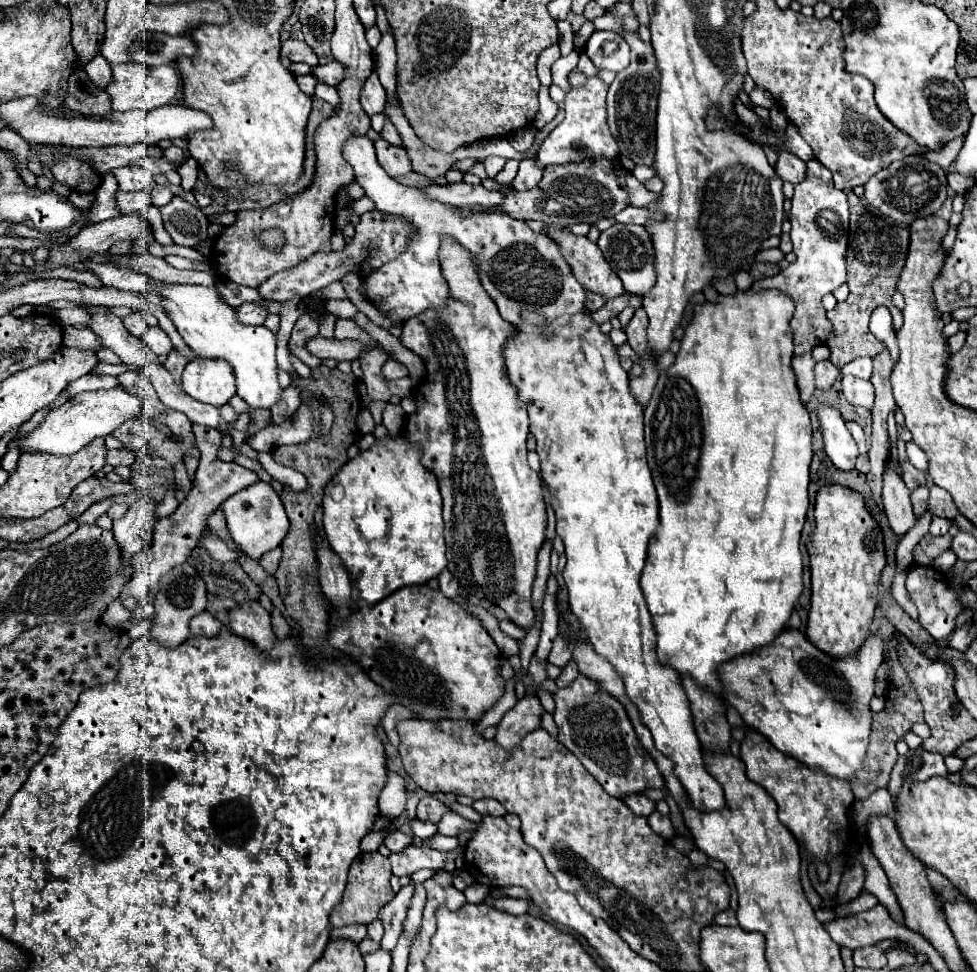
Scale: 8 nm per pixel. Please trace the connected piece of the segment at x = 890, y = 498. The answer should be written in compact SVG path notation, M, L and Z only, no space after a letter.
M895 471L885 473L883 483L885 483L883 485L885 515L889 519L893 533L903 537L915 525L915 515L911 507L911 491L905 487L903 479L897 477Z

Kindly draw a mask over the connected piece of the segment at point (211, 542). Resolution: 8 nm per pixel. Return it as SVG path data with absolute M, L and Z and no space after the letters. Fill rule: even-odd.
M209 533L209 537L205 537L201 543L203 543L203 547L209 551L209 555L211 555L213 559L221 561L221 563L225 563L225 561L237 561L237 557L239 557L239 553L231 551L223 539L219 539L219 537L211 535L211 533Z

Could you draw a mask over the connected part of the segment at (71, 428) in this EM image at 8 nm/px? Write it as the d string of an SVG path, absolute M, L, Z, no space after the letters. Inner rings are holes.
M121 385L111 391L85 391L63 407L51 409L49 415L25 437L19 439L21 453L49 453L49 455L73 455L97 437L109 435L123 421L139 417L143 403L139 397L127 393Z

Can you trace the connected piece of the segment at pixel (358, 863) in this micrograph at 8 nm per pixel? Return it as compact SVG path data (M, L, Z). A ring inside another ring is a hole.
M379 851L361 853L349 869L349 879L347 879L347 887L345 887L341 903L329 915L331 925L333 927L343 927L343 925L351 925L351 923L369 925L373 919L377 919L379 909L395 897L395 893L389 885L389 879L391 879L391 865L389 865L387 857L383 857Z

